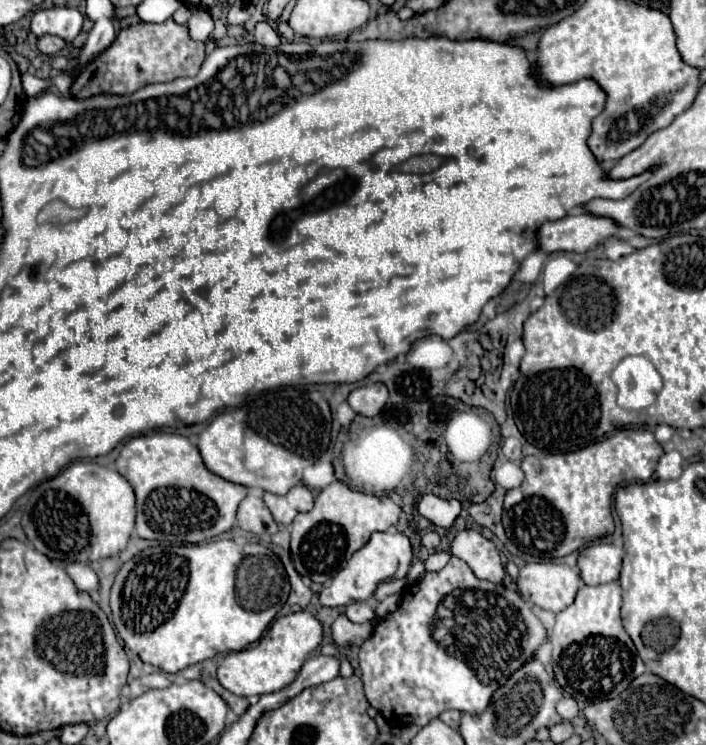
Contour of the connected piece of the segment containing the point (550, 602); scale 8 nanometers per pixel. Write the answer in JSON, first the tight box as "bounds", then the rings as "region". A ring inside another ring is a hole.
{"bounds":[519,563,581,611],"region":[[[527,563],[519,569],[519,593],[541,609],[563,611],[581,587],[579,571],[563,563]]]}

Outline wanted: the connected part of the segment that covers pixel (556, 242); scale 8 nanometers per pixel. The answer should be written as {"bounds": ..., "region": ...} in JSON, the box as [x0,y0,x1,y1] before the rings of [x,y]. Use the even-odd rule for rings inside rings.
{"bounds":[537,211,619,253],"region":[[[585,211],[567,215],[559,221],[547,221],[537,229],[537,249],[545,253],[573,251],[587,253],[611,237],[619,227],[605,217],[595,217]]]}

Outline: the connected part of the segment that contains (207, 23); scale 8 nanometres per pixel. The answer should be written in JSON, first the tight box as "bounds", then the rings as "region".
{"bounds":[187,11,213,41],"region":[[[193,11],[191,19],[187,21],[187,29],[189,29],[189,37],[195,41],[207,41],[213,33],[213,19],[207,11]]]}

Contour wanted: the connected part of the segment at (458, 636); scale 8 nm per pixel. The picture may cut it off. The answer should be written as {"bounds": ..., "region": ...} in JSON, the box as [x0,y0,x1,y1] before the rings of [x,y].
{"bounds":[359,555,547,727],"region":[[[451,555],[451,561],[437,573],[425,573],[425,577],[411,585],[407,589],[407,593],[403,593],[401,597],[401,603],[397,607],[397,611],[389,613],[387,617],[383,617],[373,635],[361,645],[359,649],[359,669],[361,669],[361,681],[365,685],[365,695],[367,695],[367,701],[371,703],[373,709],[377,709],[385,721],[393,727],[405,727],[405,725],[427,725],[431,719],[439,717],[443,711],[447,709],[459,709],[463,713],[471,713],[471,715],[481,715],[485,709],[487,709],[487,703],[491,701],[491,695],[517,671],[523,667],[523,663],[527,663],[529,659],[533,659],[537,655],[537,649],[547,641],[547,631],[543,627],[543,623],[539,621],[539,617],[533,613],[531,605],[513,589],[507,589],[505,585],[495,585],[491,581],[483,581],[483,579],[477,579],[473,575],[473,571],[469,569],[469,565],[465,561],[461,561],[459,557],[453,557]]]}

